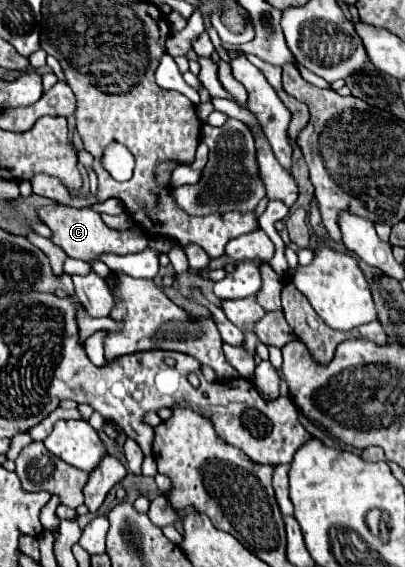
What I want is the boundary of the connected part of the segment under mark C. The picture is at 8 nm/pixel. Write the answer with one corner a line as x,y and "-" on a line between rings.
52,204
52,206
42,206
36,210
38,218
52,230
50,240
60,246
70,258
80,258
80,260
94,260
98,254
102,252
112,252
112,254
132,254
132,252
142,252
148,246
146,236
142,234
134,234
130,230
126,232
118,232
108,228
100,214
90,210
90,208
68,208
68,206
60,206
60,204

